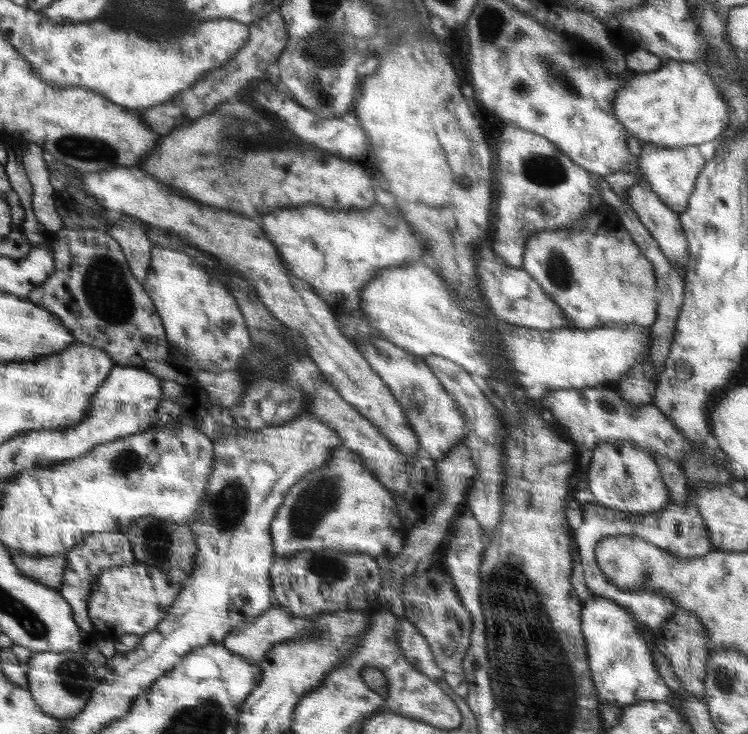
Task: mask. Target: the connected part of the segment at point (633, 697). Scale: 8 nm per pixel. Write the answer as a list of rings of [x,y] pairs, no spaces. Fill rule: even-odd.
[[[591,597],[582,602],[582,607],[581,624],[586,643],[587,661],[597,696],[600,699],[605,698],[608,702],[616,702],[621,706],[642,701],[666,700],[672,691],[665,685],[659,671],[656,670],[653,652],[658,650],[655,641],[652,638],[647,640],[647,634],[653,633],[654,630],[651,630],[645,624],[641,624],[640,621],[636,621],[631,612],[624,610],[622,606],[618,606],[615,602],[604,597]]]

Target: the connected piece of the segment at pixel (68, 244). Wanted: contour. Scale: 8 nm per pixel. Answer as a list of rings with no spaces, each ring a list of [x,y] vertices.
[[[65,227],[48,233],[46,241],[54,249],[55,272],[42,284],[35,286],[27,298],[36,306],[58,315],[77,343],[100,348],[116,365],[134,367],[142,366],[148,360],[173,359],[155,304],[129,271],[125,254],[116,240],[104,230]]]

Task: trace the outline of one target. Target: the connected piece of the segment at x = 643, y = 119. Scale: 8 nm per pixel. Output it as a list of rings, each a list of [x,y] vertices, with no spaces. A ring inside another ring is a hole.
[[[666,60],[658,70],[630,76],[617,88],[613,113],[642,146],[698,146],[718,138],[729,125],[729,108],[719,86],[703,66],[686,61]]]

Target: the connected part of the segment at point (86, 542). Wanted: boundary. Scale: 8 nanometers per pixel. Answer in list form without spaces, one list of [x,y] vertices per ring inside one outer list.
[[[98,532],[88,533],[82,536],[82,542],[73,546],[67,552],[68,566],[65,572],[65,580],[58,588],[63,597],[71,603],[74,622],[84,632],[93,632],[93,625],[88,620],[88,605],[91,586],[96,582],[98,575],[104,570],[118,566],[128,566],[135,562],[133,548],[131,547],[128,537],[123,532]]]

